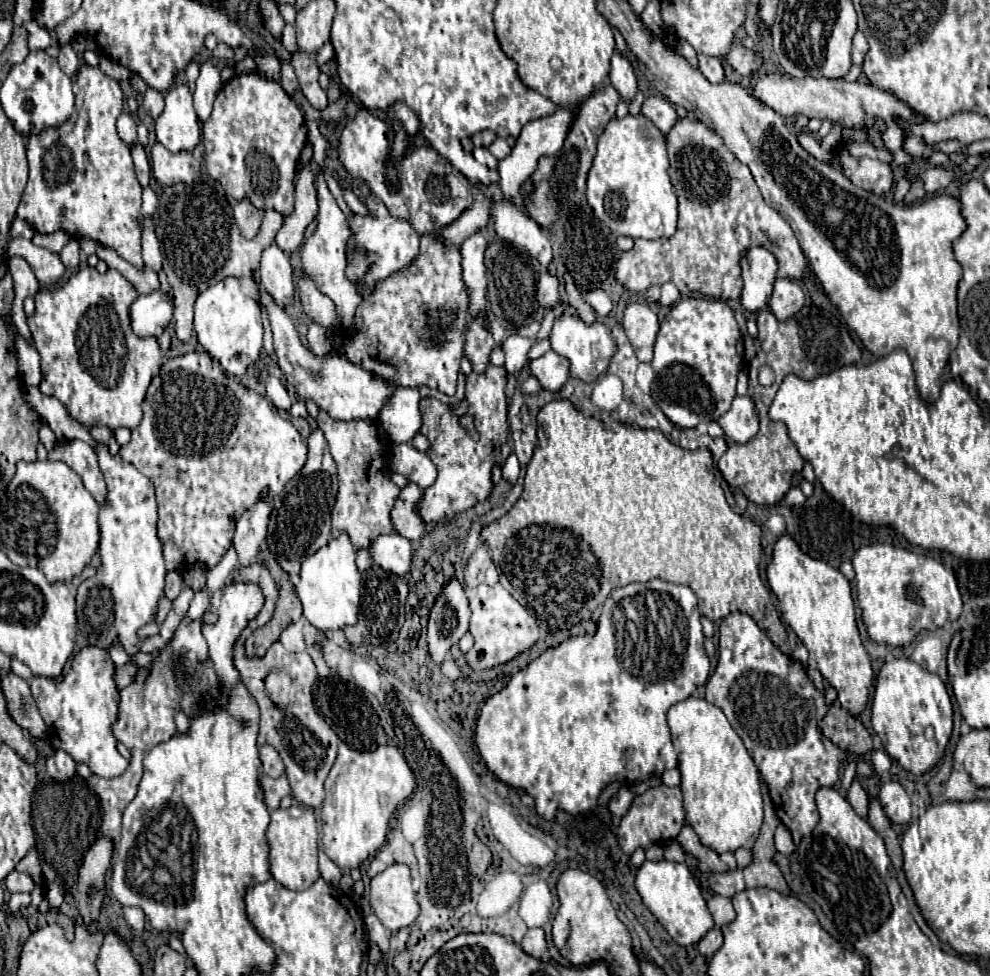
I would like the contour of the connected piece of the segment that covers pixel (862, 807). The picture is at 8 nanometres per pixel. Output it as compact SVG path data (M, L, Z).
M853 781L849 791L847 791L847 801L851 803L851 807L855 809L855 813L863 819L867 819L867 811L869 811L869 797L865 793L865 789L859 785L859 781Z

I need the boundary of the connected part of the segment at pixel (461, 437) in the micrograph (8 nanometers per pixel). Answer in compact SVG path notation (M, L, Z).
M489 365L483 373L473 371L471 375L467 375L467 389L465 389L467 415L471 415L475 421L479 441L475 441L467 433L467 429L463 429L463 425L459 423L459 415L455 415L447 403L441 403L439 399L431 399L431 397L421 399L419 405L423 417L421 433L431 443L431 449L427 453L439 471L437 481L425 489L423 501L419 505L419 513L429 525L437 525L445 519L453 519L459 511L465 511L473 507L477 501L489 497L493 489L491 469L497 465L501 445L509 437L505 381L507 381L507 371L495 365Z

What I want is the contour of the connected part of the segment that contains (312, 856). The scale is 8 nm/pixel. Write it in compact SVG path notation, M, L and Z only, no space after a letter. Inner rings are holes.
M293 803L289 809L275 809L271 813L271 823L267 827L267 847L269 847L269 865L275 881L287 889L299 891L307 889L319 879L317 867L317 821L313 809Z

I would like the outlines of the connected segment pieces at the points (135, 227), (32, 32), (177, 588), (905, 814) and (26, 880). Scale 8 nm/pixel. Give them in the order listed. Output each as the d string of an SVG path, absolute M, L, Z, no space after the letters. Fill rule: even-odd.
M81 67L75 75L73 89L77 111L63 125L47 127L41 133L33 133L27 137L29 183L17 207L17 217L27 221L35 231L43 235L51 235L59 229L65 229L77 239L87 237L99 241L105 247L117 251L125 261L141 269L141 185L137 183L137 177L133 173L133 159L129 147L123 145L123 141L119 141L119 133L115 129L115 121L123 113L121 87L99 67Z
M35 19L25 21L23 27L27 29L27 35L29 35L29 39L27 39L29 51L35 51L35 49L47 49L47 47L51 45L51 35L49 35L45 29L41 29L39 23L37 23Z
M177 571L169 573L167 579L165 579L165 591L163 591L163 595L173 601L181 593L181 589L183 589L183 577L181 577L181 573L177 573Z
M887 781L887 783L881 785L879 803L881 803L885 815L893 823L901 823L901 825L909 823L909 819L911 819L911 799L909 799L907 791L897 781Z
M11 871L7 877L5 877L5 885L11 893L21 893L21 891L27 891L31 893L33 887L35 887L35 881L27 875L27 873L19 873L19 871Z

